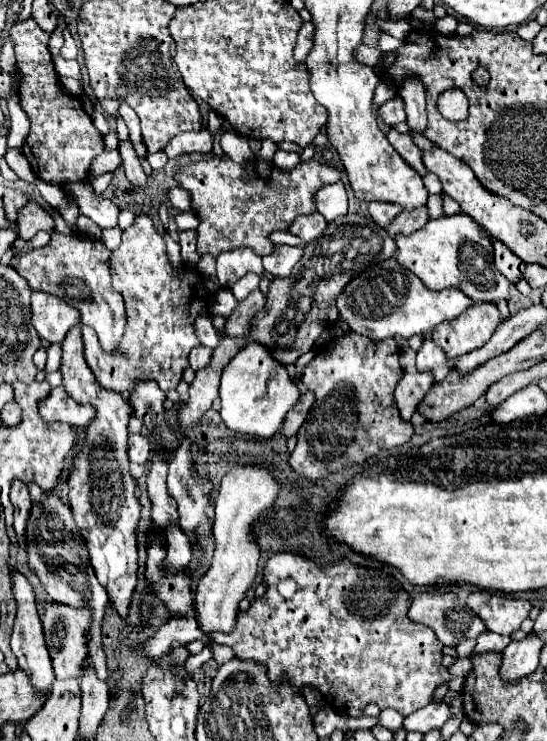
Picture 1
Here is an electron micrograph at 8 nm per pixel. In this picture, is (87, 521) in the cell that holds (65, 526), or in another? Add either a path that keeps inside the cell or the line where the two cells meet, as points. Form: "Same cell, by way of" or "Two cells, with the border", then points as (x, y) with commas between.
Two cells, with the border (69, 503), (74, 519), (80, 528), (82, 537), (85, 539), (90, 563), (94, 568), (98, 581), (106, 588), (109, 598)

